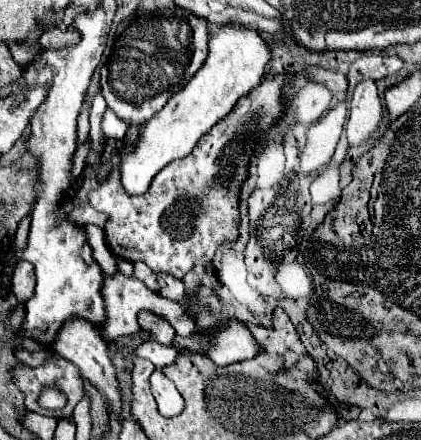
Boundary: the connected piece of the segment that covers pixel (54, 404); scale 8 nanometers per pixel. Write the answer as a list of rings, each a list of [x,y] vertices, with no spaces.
[[[48,386],[44,388],[44,392],[40,394],[40,406],[42,408],[50,408],[50,410],[60,410],[66,406],[66,394],[60,392],[58,386]]]

